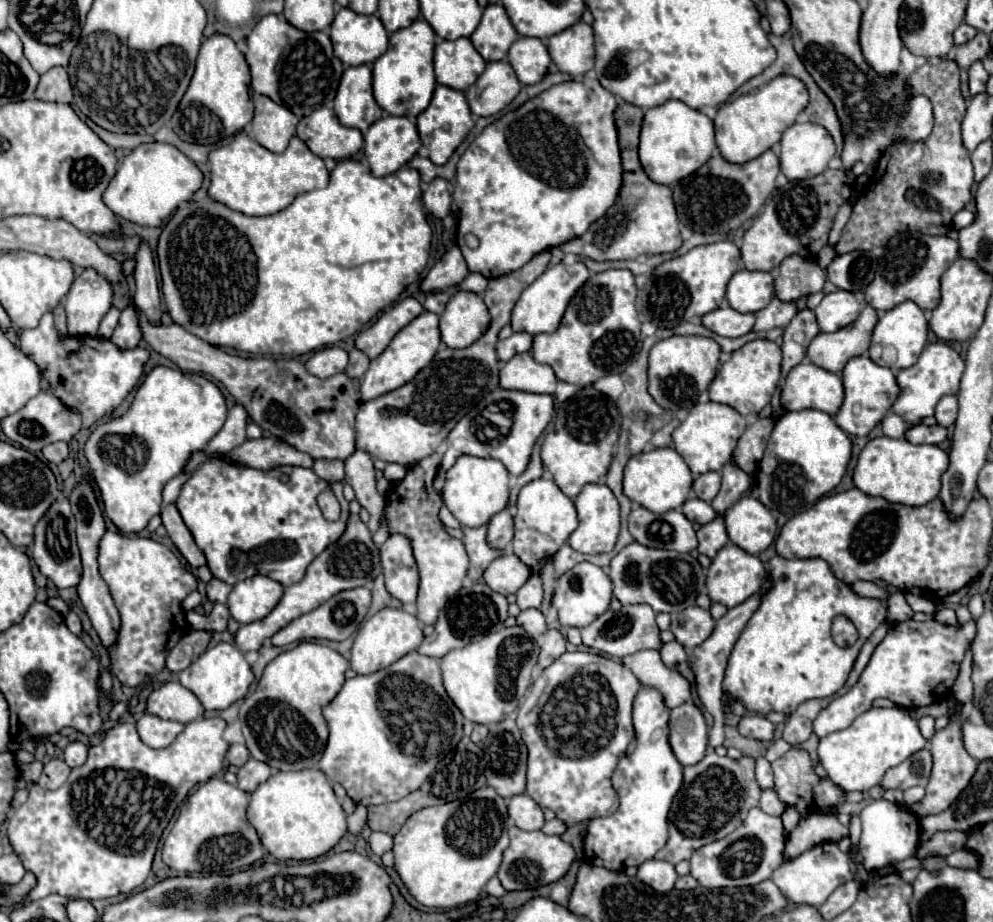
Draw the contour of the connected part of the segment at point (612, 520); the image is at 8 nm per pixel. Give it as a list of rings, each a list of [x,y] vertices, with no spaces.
[[[586,484],[578,498],[574,500],[574,506],[578,510],[578,528],[570,534],[568,544],[582,552],[582,554],[602,554],[610,552],[616,544],[618,532],[620,532],[620,506],[614,498],[612,490],[606,484]]]

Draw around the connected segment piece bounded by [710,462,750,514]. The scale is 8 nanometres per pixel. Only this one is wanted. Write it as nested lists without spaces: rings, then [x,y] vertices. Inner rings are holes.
[[[728,462],[722,470],[722,488],[710,504],[716,510],[716,514],[724,514],[736,500],[740,500],[740,496],[748,488],[750,488],[750,476],[746,472],[740,472],[738,468],[734,468],[732,462]]]

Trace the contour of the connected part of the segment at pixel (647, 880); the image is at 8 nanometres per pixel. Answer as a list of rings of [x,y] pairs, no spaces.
[[[646,860],[638,866],[636,878],[656,892],[670,892],[678,874],[672,864],[664,864],[662,860]]]

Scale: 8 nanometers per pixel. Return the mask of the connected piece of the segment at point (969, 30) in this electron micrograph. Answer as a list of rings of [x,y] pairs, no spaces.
[[[966,22],[964,24],[960,24],[956,30],[954,30],[954,44],[956,46],[962,46],[962,44],[966,44],[968,40],[972,40],[974,36],[976,36],[976,28],[972,28],[972,26],[968,26]]]

